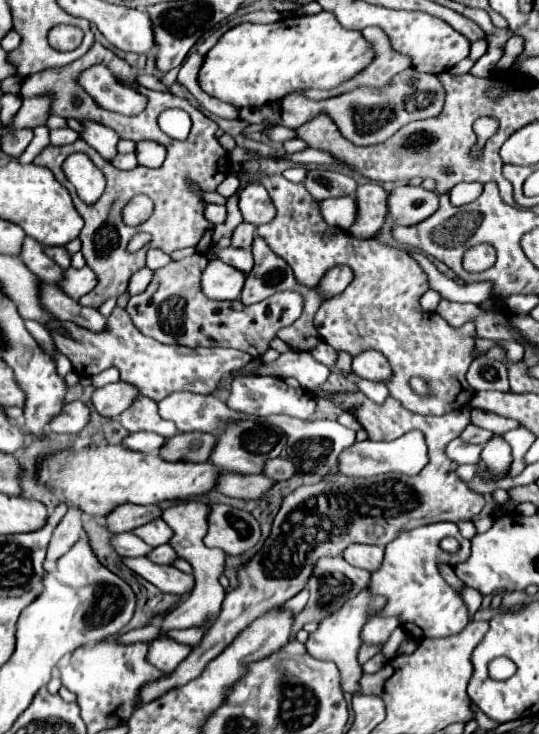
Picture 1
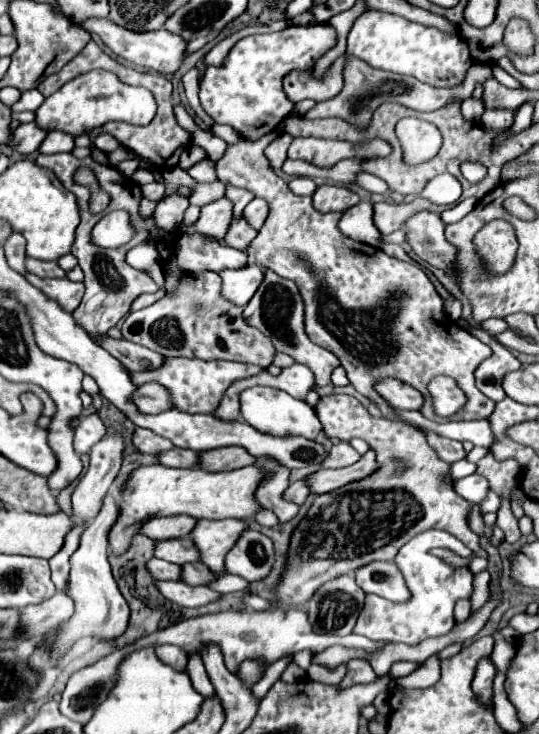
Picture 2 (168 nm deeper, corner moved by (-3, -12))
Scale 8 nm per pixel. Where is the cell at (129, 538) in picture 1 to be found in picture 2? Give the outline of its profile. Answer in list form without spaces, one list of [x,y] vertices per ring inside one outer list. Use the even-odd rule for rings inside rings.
[[[149,560],[149,572],[153,572],[155,580],[179,580],[181,568],[177,564],[165,562],[165,560]]]

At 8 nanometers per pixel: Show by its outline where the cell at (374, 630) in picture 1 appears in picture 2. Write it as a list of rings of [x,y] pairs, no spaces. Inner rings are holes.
[[[351,660],[349,662],[349,672],[345,676],[345,680],[341,682],[341,686],[351,686],[351,684],[365,684],[365,682],[373,682],[377,676],[373,672],[373,668],[369,668],[369,660]]]

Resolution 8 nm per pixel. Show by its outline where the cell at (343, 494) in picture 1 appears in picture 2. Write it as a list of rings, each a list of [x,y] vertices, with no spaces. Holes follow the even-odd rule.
[[[347,394],[323,396],[315,410],[329,438],[339,438],[343,442],[351,438],[367,440],[377,452],[377,472],[345,488],[319,494],[313,500],[309,512],[291,534],[287,562],[273,590],[279,608],[303,606],[319,586],[335,576],[345,572],[353,574],[357,568],[375,560],[393,560],[405,542],[431,528],[445,530],[463,540],[473,554],[483,554],[479,536],[469,528],[469,508],[473,508],[473,504],[455,492],[449,466],[429,448],[423,430],[387,418],[373,418],[357,398]],[[383,434],[391,438],[379,438]],[[391,458],[403,458],[409,468],[401,476],[395,476]]]

